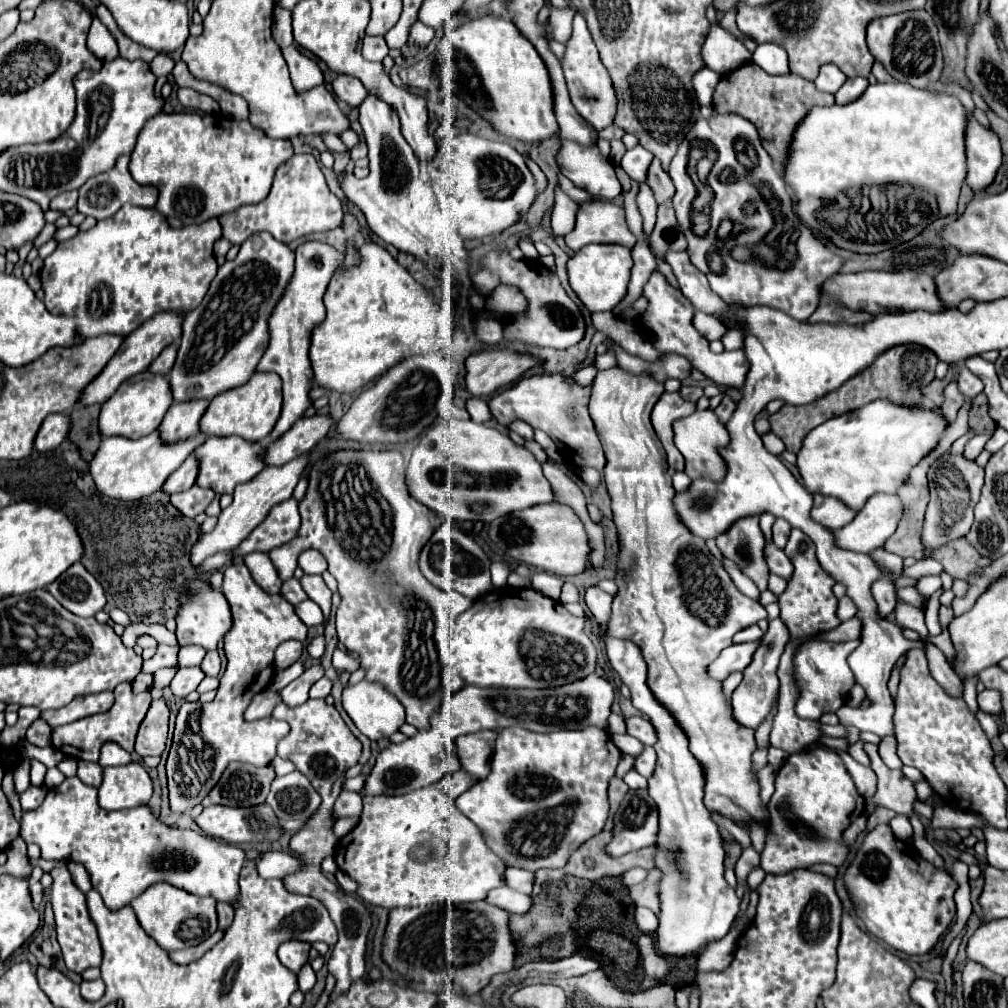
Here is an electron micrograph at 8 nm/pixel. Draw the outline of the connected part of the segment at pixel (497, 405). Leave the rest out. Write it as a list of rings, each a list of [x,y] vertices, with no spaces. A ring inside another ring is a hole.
[[[538,373],[496,393],[488,401],[488,407],[496,423],[508,427],[512,421],[522,419],[534,429],[542,429],[576,467],[594,467],[596,471],[602,471],[606,459],[594,431],[594,423],[588,415],[588,399],[590,387],[580,387],[572,377],[564,377],[560,373]]]

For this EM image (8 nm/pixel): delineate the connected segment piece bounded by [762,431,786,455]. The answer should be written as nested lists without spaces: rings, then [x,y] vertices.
[[[770,431],[770,433],[766,433],[766,435],[762,435],[762,441],[764,441],[764,445],[766,445],[766,449],[770,449],[774,455],[782,455],[782,451],[786,449],[784,447],[784,443]]]

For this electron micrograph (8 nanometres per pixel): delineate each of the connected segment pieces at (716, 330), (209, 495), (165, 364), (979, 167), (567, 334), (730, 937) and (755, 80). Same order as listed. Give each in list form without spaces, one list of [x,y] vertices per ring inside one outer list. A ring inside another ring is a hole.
[[[696,311],[696,313],[694,313],[694,327],[696,327],[708,341],[716,341],[716,339],[720,339],[720,337],[726,333],[726,327],[724,327],[716,317],[704,315],[702,311]]]
[[[198,485],[190,487],[188,491],[182,493],[174,493],[172,495],[172,503],[174,507],[178,507],[186,517],[196,517],[200,513],[204,513],[204,509],[210,505],[210,501],[216,497],[214,491],[210,489],[202,489]]]
[[[178,343],[168,345],[168,347],[160,353],[160,357],[150,365],[150,371],[152,371],[152,373],[160,373],[160,375],[168,375],[168,373],[170,373],[170,367],[174,367],[176,353],[178,353]]]
[[[968,115],[966,129],[966,157],[968,157],[968,187],[980,195],[994,181],[1002,165],[1002,149],[994,131],[984,129],[972,115]]]
[[[506,251],[488,253],[482,267],[496,271],[500,275],[502,283],[520,287],[522,293],[528,297],[526,319],[510,321],[506,325],[506,329],[504,329],[506,341],[524,341],[524,343],[534,343],[540,347],[554,347],[554,349],[566,349],[566,347],[572,347],[582,341],[582,337],[586,333],[586,321],[554,273],[544,269],[544,279],[542,279],[542,273],[538,269],[534,269],[528,261],[524,261],[524,259],[514,261]]]
[[[730,929],[730,933],[720,939],[718,943],[710,943],[706,947],[706,953],[698,957],[698,971],[712,971],[712,969],[724,969],[732,961],[732,953],[736,949],[738,933]]]
[[[748,63],[730,71],[724,79],[720,79],[714,93],[714,109],[718,113],[742,115],[744,119],[756,125],[762,143],[764,145],[768,143],[766,151],[774,159],[774,165],[778,167],[778,171],[782,171],[788,161],[788,151],[790,151],[790,143],[796,127],[816,105],[822,105],[822,107],[834,105],[834,95],[818,91],[812,81],[806,81],[794,73],[768,75],[764,69],[760,69],[754,63]],[[794,107],[796,111],[792,111]]]

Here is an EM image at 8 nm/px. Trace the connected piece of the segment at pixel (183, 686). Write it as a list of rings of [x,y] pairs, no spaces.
[[[180,667],[170,683],[170,691],[176,695],[176,697],[186,697],[188,693],[192,693],[200,681],[204,679],[204,673],[200,667]]]

